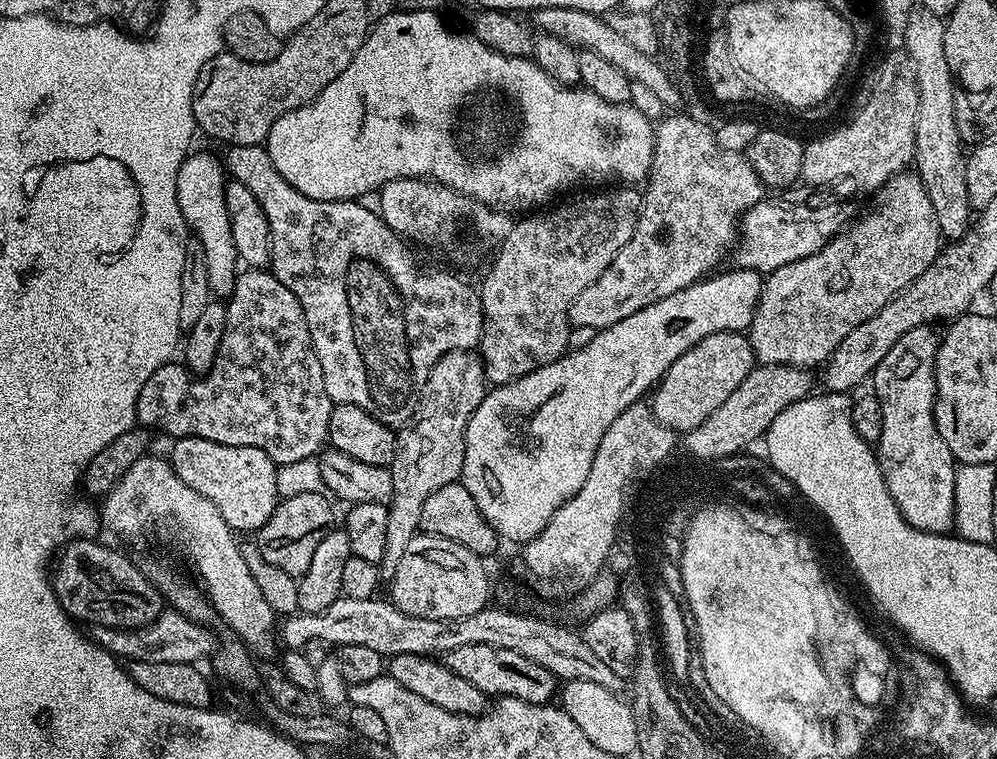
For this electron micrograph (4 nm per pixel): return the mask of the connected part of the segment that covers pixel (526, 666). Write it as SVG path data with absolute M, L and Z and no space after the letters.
M485 644L462 646L447 653L446 663L454 674L478 686L478 690L482 690L488 698L509 696L531 704L547 704L553 699L552 695L558 692L557 678L550 674L550 670L538 666L538 662L530 662L530 658L522 658L522 654L514 654L514 650L502 650Z

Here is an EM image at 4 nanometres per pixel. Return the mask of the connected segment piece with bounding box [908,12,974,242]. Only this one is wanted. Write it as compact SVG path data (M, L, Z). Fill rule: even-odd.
M931 12L928 16L915 16L908 28L909 48L919 67L919 78L924 100L920 106L920 125L916 132L914 171L926 186L930 206L938 218L941 237L955 242L968 231L974 209L966 190L968 156L958 134L954 118L956 93L952 71L946 62L944 45L944 20ZM969 219L969 220L968 220ZM949 236L949 237L948 237Z

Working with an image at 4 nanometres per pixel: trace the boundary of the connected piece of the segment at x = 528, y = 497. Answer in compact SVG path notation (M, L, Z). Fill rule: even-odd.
M735 266L729 268L729 272L717 271L703 280L696 281L695 284L678 290L678 294L670 294L670 298L662 298L658 302L638 310L638 314L630 314L630 318L622 318L622 322L614 322L614 326L599 329L596 336L590 338L590 342L586 342L586 346L571 349L554 362L550 362L522 378L511 380L508 384L497 384L491 390L485 391L478 410L474 410L474 414L466 426L462 482L466 486L466 490L470 490L470 498L474 498L474 502L478 504L482 518L494 528L501 541L513 540L517 546L527 544L544 529L546 522L550 522L550 518L554 518L554 514L567 500L574 498L574 494L578 494L578 490L582 490L582 482L586 482L586 474L590 474L590 462L594 462L598 442L602 442L602 434L606 434L606 430L610 430L610 422L614 422L614 418L618 418L618 414L622 414L622 410L637 403L643 397L640 396L643 392L645 394L651 393L666 374L666 370L670 370L670 366L674 362L678 362L678 358L682 358L682 354L686 354L686 350L690 350L690 346L702 342L702 338L706 338L710 334L744 332L751 328L752 318L756 315L756 302L760 297L761 273L756 272L753 268L737 268Z

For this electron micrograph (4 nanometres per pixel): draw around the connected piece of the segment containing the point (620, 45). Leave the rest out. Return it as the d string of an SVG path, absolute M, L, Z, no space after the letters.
M552 6L540 8L531 13L530 20L540 32L554 34L554 38L562 38L562 42L566 42L571 48L593 52L606 58L606 62L611 62L616 69L622 70L622 74L626 74L626 78L632 83L646 86L664 104L665 109L676 110L681 107L678 90L674 86L674 82L670 82L670 78L666 78L666 74L660 69L660 63L656 61L656 57L642 54L642 50L637 50L635 46L629 46L622 38L622 34L618 34L618 30L614 30L612 23L603 15L586 10L570 10L569 8Z

